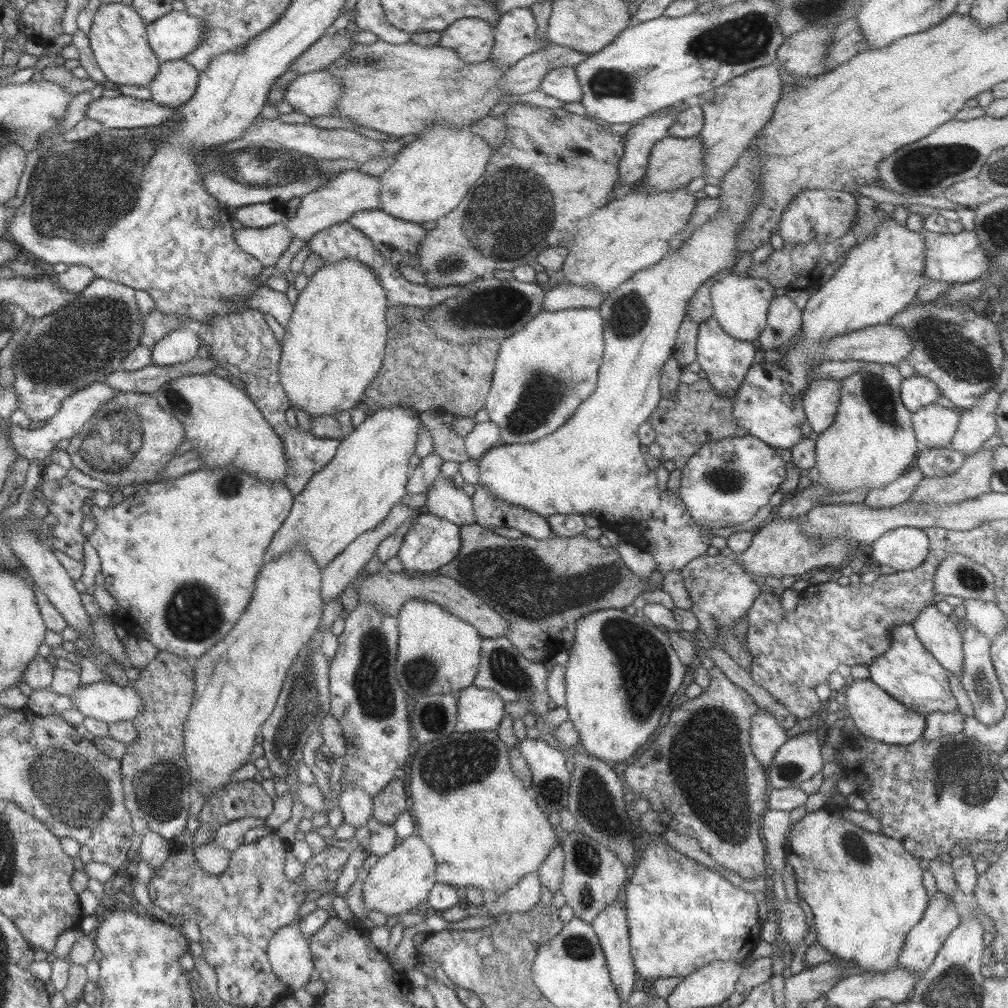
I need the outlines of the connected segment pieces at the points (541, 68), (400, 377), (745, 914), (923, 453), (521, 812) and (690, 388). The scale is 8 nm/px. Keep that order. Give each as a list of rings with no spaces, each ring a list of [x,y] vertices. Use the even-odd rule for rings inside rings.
[[[549,43],[541,51],[526,54],[507,68],[502,75],[499,89],[501,89],[501,93],[513,94],[513,96],[535,92],[535,90],[539,90],[539,84],[547,72],[553,68],[562,67],[574,69],[589,55]]]
[[[389,306],[387,312],[385,312],[385,322],[387,325],[386,332],[386,343],[384,346],[384,357],[381,361],[381,366],[377,373],[375,373],[375,378],[365,387],[363,395],[361,395],[360,402],[363,403],[367,408],[381,408],[381,407],[393,407],[393,405],[403,405],[403,407],[411,407],[415,409],[418,413],[425,411],[437,410],[437,413],[443,414],[446,411],[451,412],[455,417],[473,417],[477,410],[483,408],[485,395],[489,390],[491,379],[493,376],[493,367],[495,364],[495,357],[497,356],[497,349],[499,349],[499,341],[497,340],[479,340],[479,342],[471,342],[471,344],[453,344],[453,342],[447,342],[447,340],[441,340],[439,336],[435,336],[431,332],[431,328],[427,327],[427,322],[425,321],[425,313],[429,309],[434,309],[434,306],[428,308],[409,308],[407,306]]]
[[[654,835],[639,853],[633,873],[621,890],[625,894],[624,909],[634,972],[649,983],[659,978],[685,977],[711,961],[735,960],[737,953],[744,951],[751,926],[758,922],[755,894],[748,886],[731,885],[712,868],[681,855]]]
[[[919,447],[913,466],[924,478],[941,479],[955,472],[964,460],[963,454],[951,448]]]
[[[496,731],[439,736],[418,745],[409,761],[408,811],[415,822],[415,834],[429,847],[435,859],[435,882],[456,889],[473,886],[482,890],[487,899],[495,898],[521,876],[537,871],[545,856],[557,845],[558,830],[551,827],[537,798],[511,771],[507,748]]]
[[[698,379],[692,384],[680,383],[673,398],[663,398],[647,417],[654,430],[654,442],[661,448],[659,462],[671,460],[675,468],[682,470],[687,459],[701,445],[724,438],[742,437],[745,431],[737,426],[731,415],[732,397],[719,397],[707,379]]]

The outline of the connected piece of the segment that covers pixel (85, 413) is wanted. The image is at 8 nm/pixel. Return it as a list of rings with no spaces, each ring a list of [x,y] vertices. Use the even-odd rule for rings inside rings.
[[[95,382],[75,391],[75,393],[71,393],[67,398],[63,399],[59,403],[57,412],[50,419],[41,422],[41,424],[32,425],[29,428],[19,428],[13,426],[11,422],[5,419],[5,425],[7,425],[5,429],[7,429],[7,435],[9,435],[9,443],[11,443],[11,447],[13,447],[13,450],[19,457],[27,459],[29,463],[36,460],[42,464],[45,456],[53,450],[59,440],[67,440],[67,438],[70,439],[74,434],[77,434],[83,424],[92,418],[94,412],[101,405],[107,403],[109,399],[113,399],[115,393],[119,393],[119,390],[113,390],[107,384]]]

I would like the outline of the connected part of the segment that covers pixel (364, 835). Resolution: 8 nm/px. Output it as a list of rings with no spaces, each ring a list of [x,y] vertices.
[[[369,817],[361,827],[357,827],[352,838],[369,854],[375,854],[377,857],[391,851],[398,841],[391,825],[381,824],[373,820],[373,817]]]

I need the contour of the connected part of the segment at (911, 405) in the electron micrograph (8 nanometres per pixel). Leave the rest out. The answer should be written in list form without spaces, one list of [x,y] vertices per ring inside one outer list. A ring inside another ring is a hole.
[[[913,374],[907,378],[902,378],[899,398],[901,398],[901,404],[911,413],[935,402],[935,399],[939,396],[941,394],[937,392],[935,384],[929,382],[927,378],[923,378],[923,376]]]

